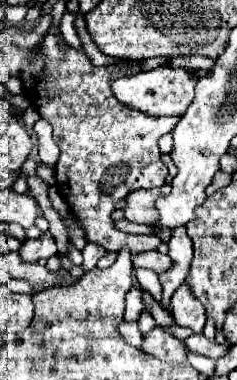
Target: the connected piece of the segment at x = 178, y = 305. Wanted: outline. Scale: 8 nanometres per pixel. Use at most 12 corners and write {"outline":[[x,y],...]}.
{"outline":[[189,285],[171,297],[177,325],[203,333],[205,309],[193,297]]}

